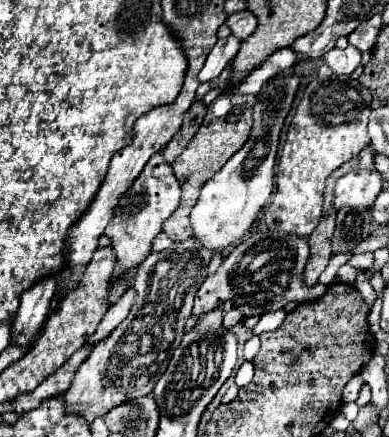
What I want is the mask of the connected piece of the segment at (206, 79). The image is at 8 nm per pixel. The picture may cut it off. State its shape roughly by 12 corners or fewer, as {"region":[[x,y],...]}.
{"region":[[232,35],[218,39],[198,73],[210,83],[234,59],[240,41]]}

